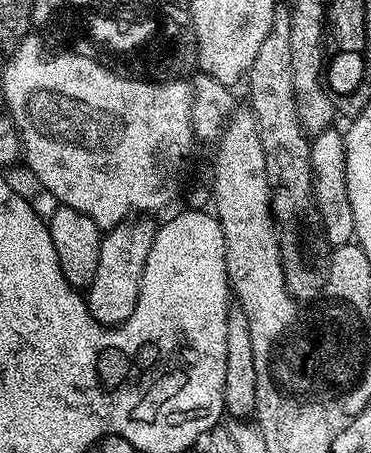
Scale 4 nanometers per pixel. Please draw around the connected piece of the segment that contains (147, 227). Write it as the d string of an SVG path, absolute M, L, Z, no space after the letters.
M134 216L114 226L101 239L99 248L99 269L95 280L87 287L87 301L91 316L104 326L123 324L135 312L139 300L143 268L147 264L147 252L155 244L158 223L149 216Z

